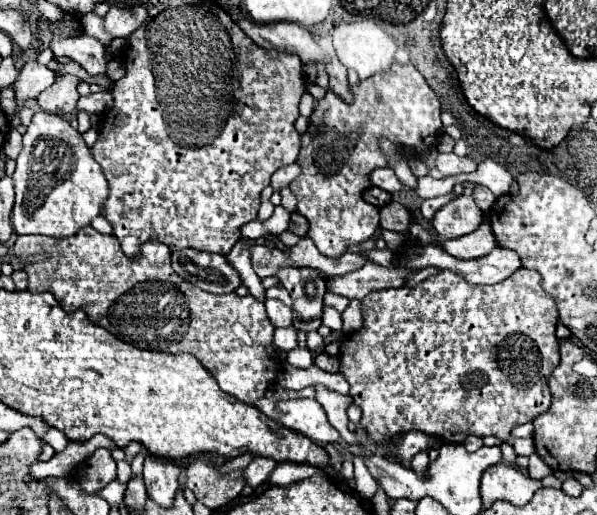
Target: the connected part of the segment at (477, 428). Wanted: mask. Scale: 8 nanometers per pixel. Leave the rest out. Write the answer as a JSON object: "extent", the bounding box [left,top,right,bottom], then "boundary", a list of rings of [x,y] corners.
{"extent":[338,268,560,444],"boundary":[[[520,268],[510,278],[502,280],[498,284],[476,286],[476,284],[468,284],[462,276],[458,276],[450,270],[442,270],[440,274],[428,276],[426,280],[422,280],[416,286],[370,292],[360,302],[360,308],[362,308],[362,328],[352,332],[342,342],[340,356],[338,356],[338,360],[340,360],[338,372],[344,374],[344,378],[350,382],[350,396],[352,396],[354,404],[358,404],[362,408],[360,424],[366,430],[370,442],[374,442],[374,444],[386,442],[386,438],[396,438],[398,434],[404,434],[410,430],[420,430],[420,432],[426,432],[430,436],[440,436],[444,442],[450,442],[450,444],[462,444],[470,434],[474,434],[474,436],[498,436],[500,440],[506,442],[510,436],[510,430],[514,426],[530,422],[548,410],[550,400],[552,400],[550,388],[548,388],[548,376],[552,374],[552,370],[560,362],[560,346],[558,346],[558,338],[556,338],[558,308],[556,308],[554,298],[550,298],[544,292],[542,276],[538,272],[528,270],[528,268]]]}

